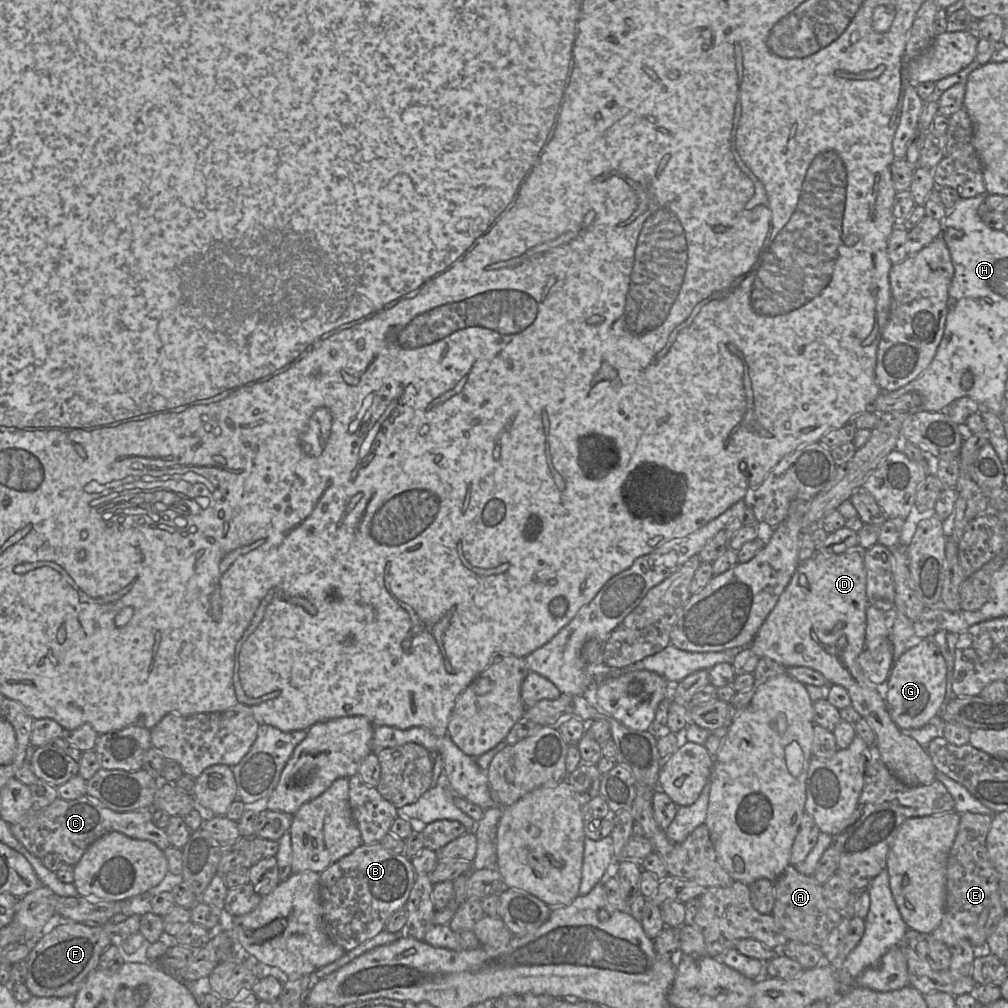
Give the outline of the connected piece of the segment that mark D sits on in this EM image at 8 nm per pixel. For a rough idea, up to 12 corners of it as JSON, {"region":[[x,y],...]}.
{"region":[[860,549],[814,553],[749,645],[843,686],[908,786],[932,758],[891,719],[858,664],[865,648]]}

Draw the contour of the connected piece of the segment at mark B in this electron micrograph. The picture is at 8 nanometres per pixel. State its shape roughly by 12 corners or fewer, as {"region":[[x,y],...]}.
{"region":[[362,843],[320,873],[345,951],[405,906],[411,860]]}

